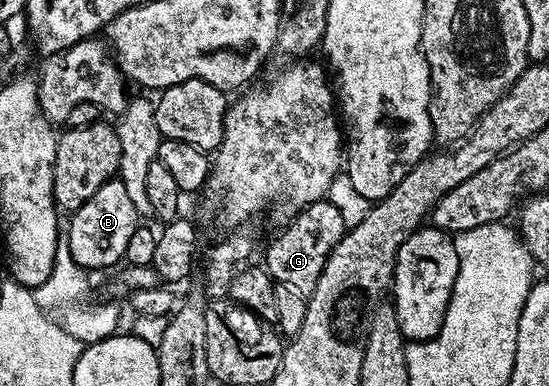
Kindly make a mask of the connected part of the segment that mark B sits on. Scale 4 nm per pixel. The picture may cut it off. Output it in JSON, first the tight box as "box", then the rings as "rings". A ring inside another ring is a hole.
{"box":[66,178,138,270],"rings":[[[118,178],[107,180],[98,188],[98,194],[90,198],[77,212],[71,213],[69,224],[66,224],[66,235],[69,240],[70,254],[78,266],[85,270],[108,268],[124,260],[126,246],[138,227],[138,217],[126,186]]]}

